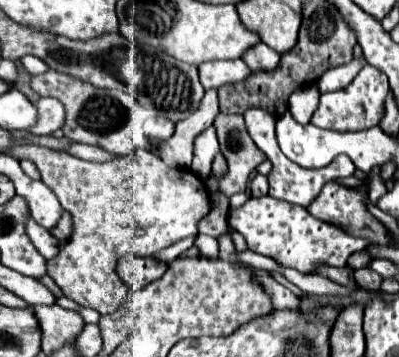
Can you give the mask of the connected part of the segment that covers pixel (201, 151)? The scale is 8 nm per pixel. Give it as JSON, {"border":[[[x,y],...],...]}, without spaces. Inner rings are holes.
{"border":[[[214,126],[201,132],[194,140],[193,164],[191,170],[201,178],[207,180],[215,155],[219,152],[219,142]]]}

